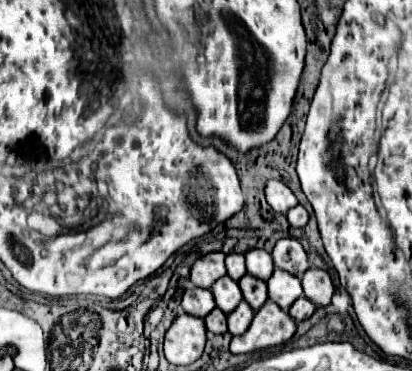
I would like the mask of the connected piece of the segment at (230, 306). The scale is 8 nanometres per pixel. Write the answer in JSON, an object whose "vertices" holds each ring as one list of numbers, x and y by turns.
{"vertices":[[230,276,218,278,212,286,212,292,214,292,214,298,216,298,216,306,224,314,230,314,242,300,242,290]]}

